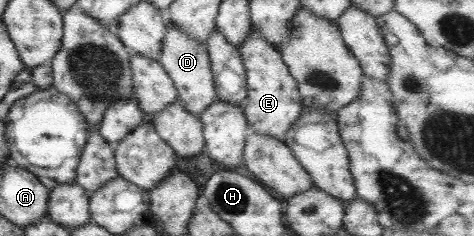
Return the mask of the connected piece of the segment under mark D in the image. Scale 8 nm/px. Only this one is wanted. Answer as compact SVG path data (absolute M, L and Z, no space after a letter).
M174 24L166 27L167 30L160 50L161 58L158 61L172 78L177 89L177 101L184 106L188 113L199 116L217 99L207 47L193 39L191 35L180 31Z

